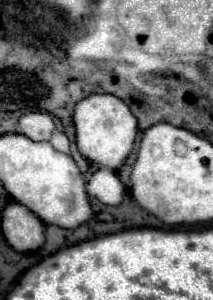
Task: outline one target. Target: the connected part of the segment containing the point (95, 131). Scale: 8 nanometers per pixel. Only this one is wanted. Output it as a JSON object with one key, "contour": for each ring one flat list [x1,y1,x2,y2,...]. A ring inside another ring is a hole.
{"contour":[[94,93,80,100,74,108,74,126,76,126,76,144,78,150,92,162,118,170,126,156,130,154,136,140,136,118,130,108,116,96,109,93]]}

